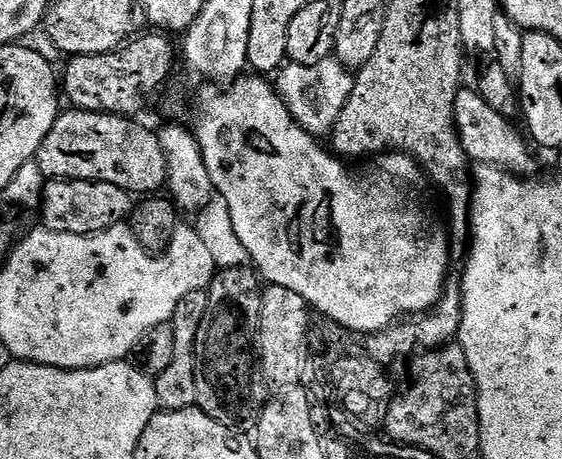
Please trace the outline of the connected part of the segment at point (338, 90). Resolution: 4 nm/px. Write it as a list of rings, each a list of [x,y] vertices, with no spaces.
[[[336,57],[319,61],[319,65],[299,65],[286,62],[275,75],[275,90],[287,105],[291,117],[308,135],[328,136],[337,124],[341,110],[347,105],[354,76]]]

